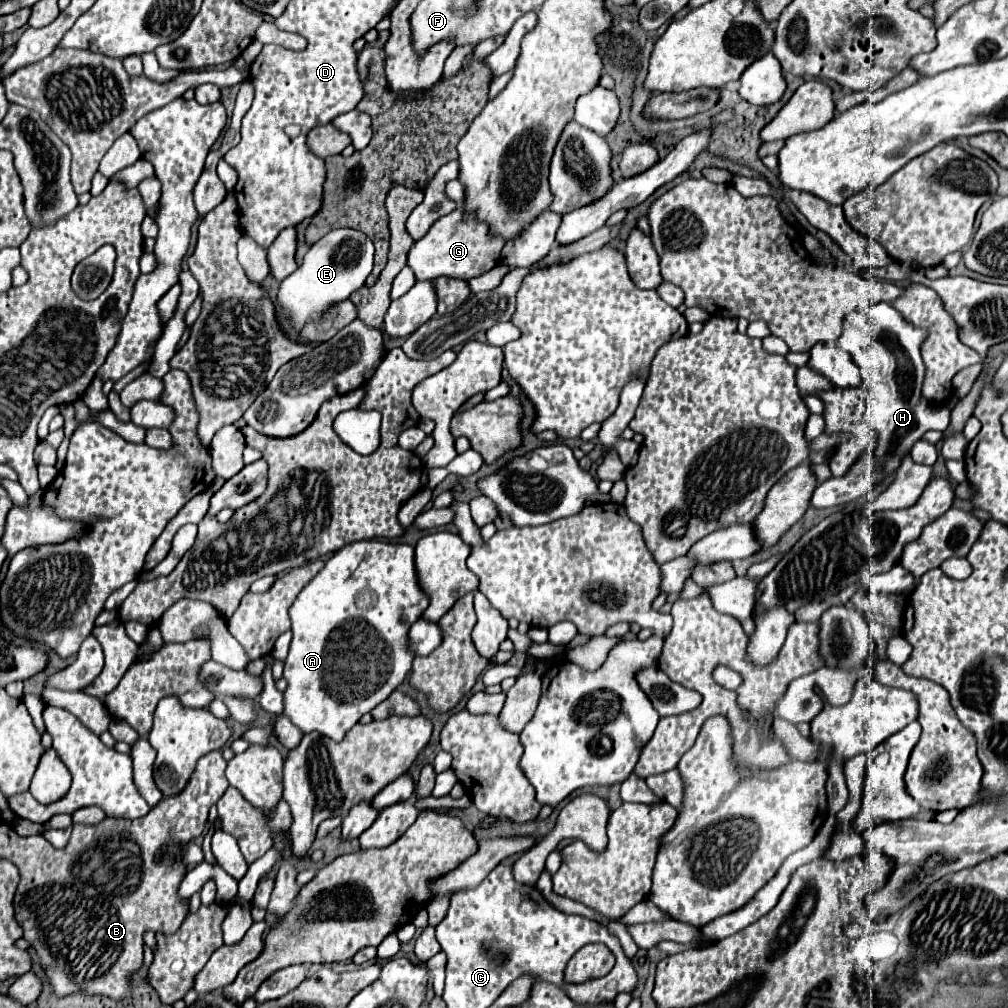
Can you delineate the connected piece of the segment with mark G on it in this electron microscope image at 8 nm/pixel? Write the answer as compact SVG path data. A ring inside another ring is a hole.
M458 206L452 214L436 220L428 234L414 242L408 252L408 268L412 268L418 282L434 280L438 276L468 280L486 274L496 264L500 264L500 250L506 242L502 238L490 238L488 226L484 222L478 222L474 216L470 216L464 222L464 210ZM498 252L498 260L496 260Z

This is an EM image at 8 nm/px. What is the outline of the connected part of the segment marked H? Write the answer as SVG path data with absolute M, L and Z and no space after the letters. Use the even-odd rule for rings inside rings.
M878 302L866 310L852 310L846 314L842 334L836 340L836 344L842 350L850 352L854 362L860 366L864 384L870 390L866 420L870 428L878 434L878 440L872 450L864 450L860 454L860 458L850 466L850 470L844 476L832 476L816 486L810 500L814 508L828 508L862 498L874 484L896 474L904 456L924 436L924 432L942 432L948 426L948 410L944 410L944 416L938 416L936 408L930 408L920 394L924 380L920 344L924 338L926 330L908 324L898 314L898 310L892 308L892 304Z

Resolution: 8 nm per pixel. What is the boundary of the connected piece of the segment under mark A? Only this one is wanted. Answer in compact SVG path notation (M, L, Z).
M362 540L334 552L290 608L292 644L284 662L288 688L284 690L282 714L304 734L316 730L340 742L348 728L386 700L410 672L414 656L408 650L408 628L420 618L426 606L428 596L418 586L412 546L388 540Z

